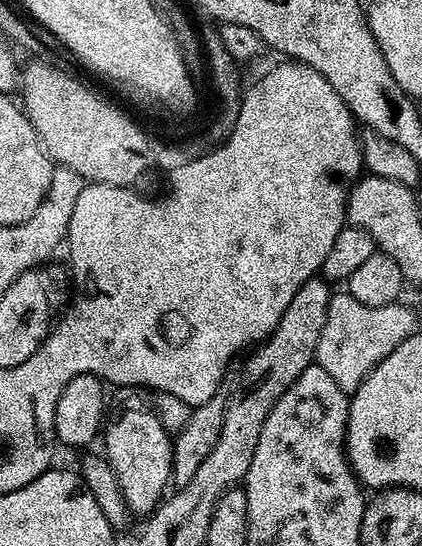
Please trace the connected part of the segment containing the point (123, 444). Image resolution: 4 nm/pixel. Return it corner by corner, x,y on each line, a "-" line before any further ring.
117,387
111,395
111,406
107,411
107,418
103,423
103,439
105,435
104,458
108,460
109,467
113,470
117,479
118,488
124,499
124,506
140,517
148,516
157,510
166,494
165,486
168,488
173,474
173,444
170,432
159,425
159,417
155,417
152,406
147,402
140,390
132,387

